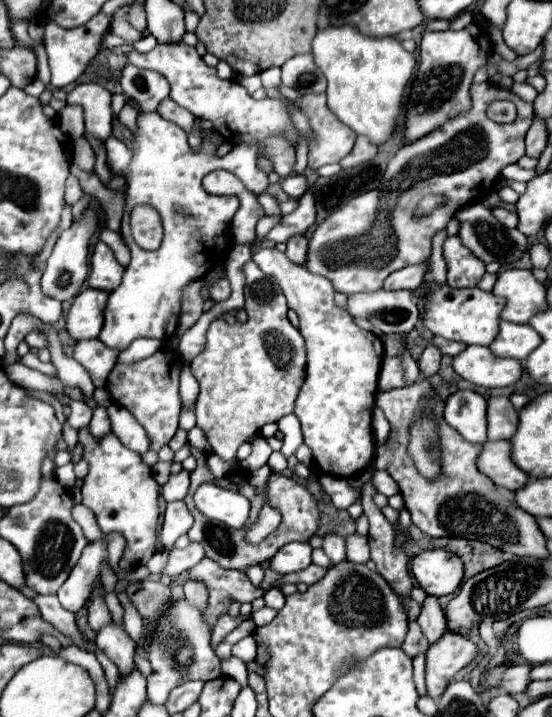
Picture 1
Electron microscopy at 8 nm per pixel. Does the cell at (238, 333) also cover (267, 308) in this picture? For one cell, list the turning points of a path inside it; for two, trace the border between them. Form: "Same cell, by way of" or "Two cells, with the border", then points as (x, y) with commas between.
Same cell, by way of (262, 326)

